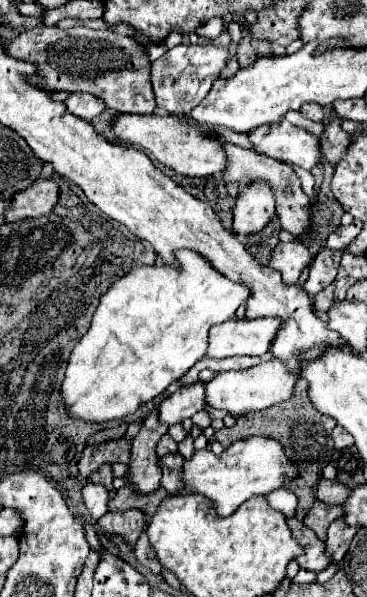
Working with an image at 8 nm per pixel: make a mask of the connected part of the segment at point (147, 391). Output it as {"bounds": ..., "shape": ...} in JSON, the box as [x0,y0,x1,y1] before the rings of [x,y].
{"bounds":[63,249,249,421],"shape":[[[179,249],[175,251],[175,257],[179,267],[133,267],[127,275],[117,279],[101,297],[89,331],[71,351],[63,381],[63,399],[73,417],[89,421],[109,421],[123,419],[125,415],[135,413],[141,403],[151,401],[155,395],[163,393],[173,379],[185,375],[189,367],[193,367],[205,355],[209,329],[231,319],[237,307],[247,301],[249,289],[215,271],[215,267],[211,267],[211,263],[203,255],[191,249]]]}

